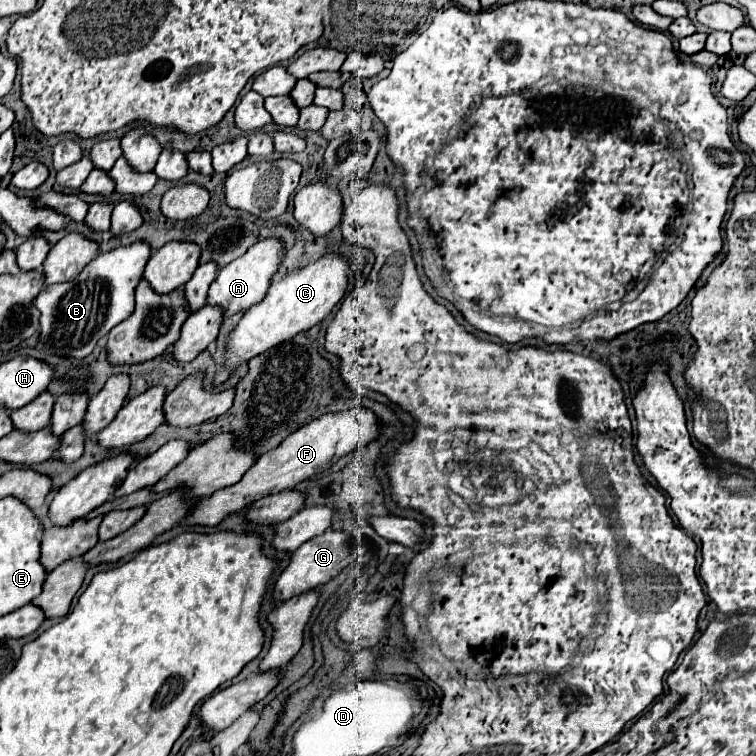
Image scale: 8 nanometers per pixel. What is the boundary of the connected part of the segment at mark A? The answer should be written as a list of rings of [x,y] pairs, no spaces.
[[[258,237],[254,245],[248,247],[248,251],[234,259],[230,265],[218,271],[218,277],[214,279],[206,303],[210,305],[220,305],[226,311],[226,317],[238,313],[240,309],[250,309],[252,305],[260,303],[270,287],[272,275],[278,271],[286,257],[286,247],[280,237]]]

